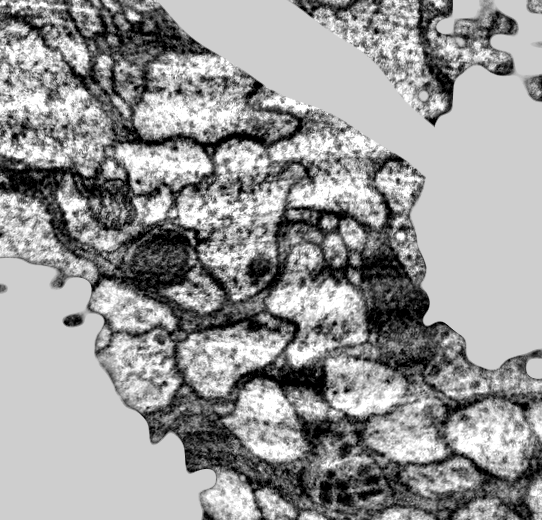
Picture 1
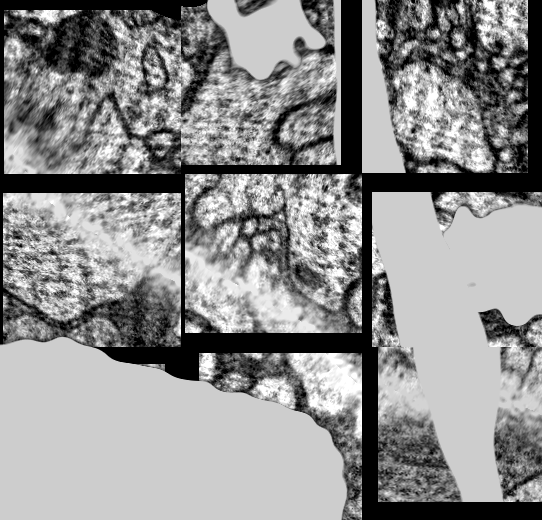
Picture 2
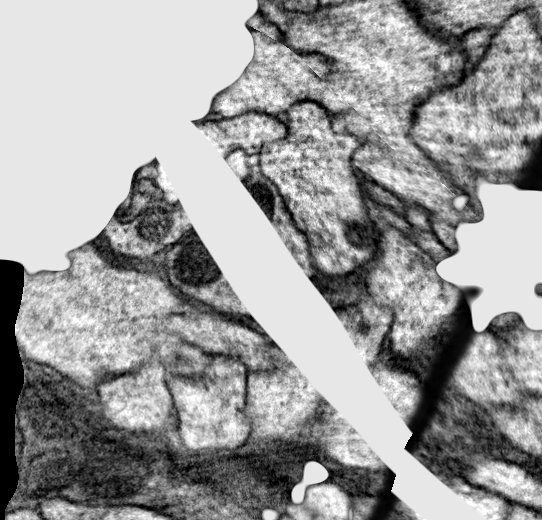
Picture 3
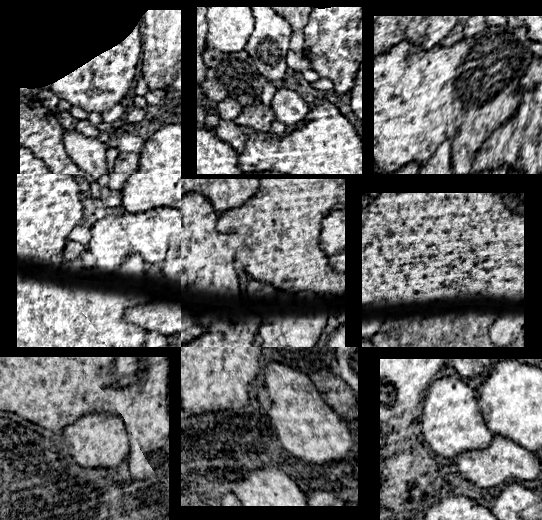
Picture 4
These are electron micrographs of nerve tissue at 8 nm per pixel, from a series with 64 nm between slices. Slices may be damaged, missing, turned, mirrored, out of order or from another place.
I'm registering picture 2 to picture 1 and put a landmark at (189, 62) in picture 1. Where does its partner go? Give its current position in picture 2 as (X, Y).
(451, 82)

